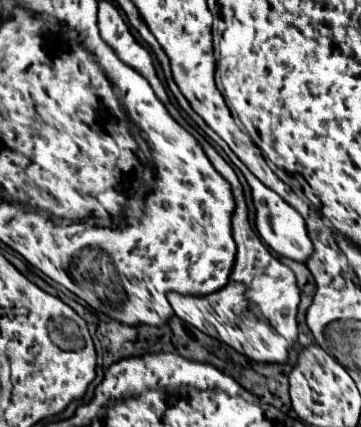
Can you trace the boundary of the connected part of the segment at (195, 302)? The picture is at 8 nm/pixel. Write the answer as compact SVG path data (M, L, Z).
M174 116L174 118L190 134L196 136L196 140L206 150L214 168L232 184L232 194L236 200L236 212L232 216L232 230L234 230L238 254L236 254L236 264L234 264L232 276L230 276L232 280L222 290L218 290L210 296L168 294L168 302L180 320L188 322L190 326L198 328L204 334L228 344L230 348L244 354L246 358L250 358L254 362L284 364L288 360L288 350L296 342L296 336L298 336L296 312L298 312L298 302L300 302L300 290L296 286L296 276L288 266L284 266L278 258L274 258L268 252L268 248L262 244L262 240L250 228L242 184L240 184L238 176L234 174L234 170L228 166L228 162L182 116Z

